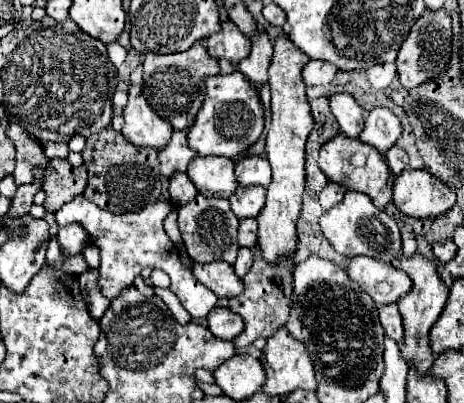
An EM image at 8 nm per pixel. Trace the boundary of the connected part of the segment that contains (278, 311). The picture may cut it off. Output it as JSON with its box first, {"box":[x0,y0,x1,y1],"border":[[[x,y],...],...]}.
{"box":[230,248,294,348],"border":[[[254,248],[254,264],[250,272],[242,278],[244,292],[230,300],[230,310],[238,312],[244,318],[244,332],[236,336],[236,340],[232,342],[234,348],[246,348],[256,338],[270,338],[278,328],[282,328],[288,322],[292,272],[294,272],[294,266],[288,260],[282,260],[280,264],[264,264],[260,250]]]}

